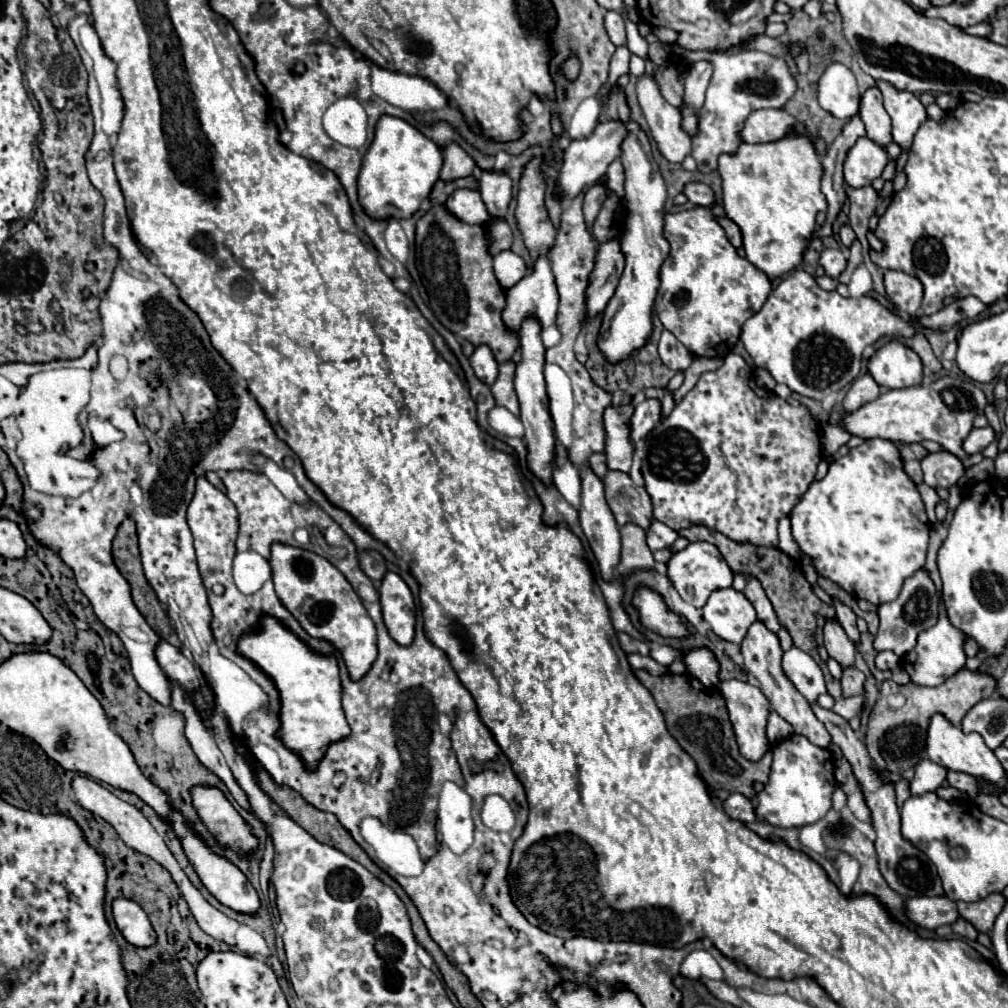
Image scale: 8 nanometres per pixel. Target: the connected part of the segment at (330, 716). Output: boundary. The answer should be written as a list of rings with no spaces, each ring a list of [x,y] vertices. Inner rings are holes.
[[[261,614],[257,624],[239,636],[237,654],[251,660],[257,668],[261,668],[273,680],[275,688],[279,690],[279,700],[281,700],[281,710],[279,710],[281,726],[277,730],[277,738],[295,756],[301,756],[301,762],[305,764],[305,768],[313,772],[313,768],[317,768],[317,764],[321,762],[321,756],[325,756],[325,748],[329,748],[329,744],[337,740],[345,740],[345,736],[349,736],[351,732],[349,722],[345,720],[343,706],[341,706],[341,678],[339,678],[339,666],[337,666],[335,656],[333,654],[323,656],[323,654],[313,652],[301,638],[289,632],[289,628],[281,624],[281,620],[269,614]]]

